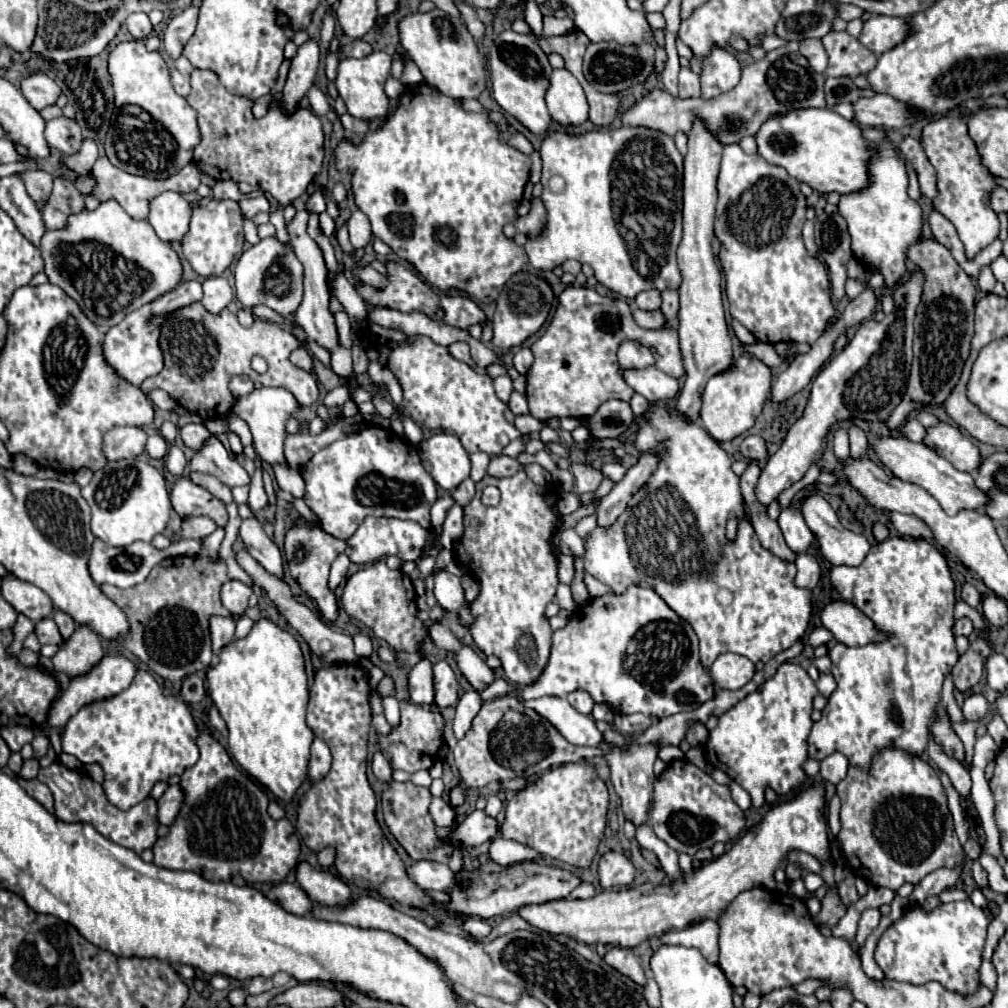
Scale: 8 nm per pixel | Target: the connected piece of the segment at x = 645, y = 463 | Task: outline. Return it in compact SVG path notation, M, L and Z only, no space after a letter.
M641 455L639 463L633 465L627 475L615 483L609 495L605 495L597 507L597 525L599 527L611 527L617 517L625 511L629 499L645 485L653 469L657 467L657 457L655 455Z

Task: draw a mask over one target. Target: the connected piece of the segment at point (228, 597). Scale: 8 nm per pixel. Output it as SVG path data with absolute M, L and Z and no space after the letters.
M231 579L231 581L223 583L223 587L221 587L221 601L229 609L231 615L239 617L247 609L247 601L249 601L251 593L253 593L253 589L249 585L245 585L243 581Z

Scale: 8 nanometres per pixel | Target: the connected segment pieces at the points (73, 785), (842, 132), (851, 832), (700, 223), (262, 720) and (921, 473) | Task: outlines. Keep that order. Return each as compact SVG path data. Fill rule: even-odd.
M53 763L49 767L43 767L37 775L39 781L43 781L55 799L55 815L61 821L85 821L91 823L103 837L107 837L109 841L123 845L127 849L133 849L135 853L143 853L145 849L153 847L155 839L157 839L157 805L151 797L147 797L145 801L133 805L129 811L121 811L115 805L111 805L103 793L103 787L99 783L95 783L91 777L87 777L87 773L83 771L71 771L61 763Z
M801 109L789 115L773 115L755 135L757 153L771 165L783 167L791 177L827 195L831 191L851 193L867 187L867 161L871 149L861 129L829 109Z
M895 747L881 749L867 769L849 767L847 777L837 785L841 799L841 831L837 839L843 843L843 855L853 875L863 877L871 885L897 891L903 883L917 883L939 867L965 863L965 851L955 835L953 819L947 809L947 795L935 769L921 757Z
M693 123L689 131L689 143L687 143L687 155L685 155L685 173L683 173L683 241L677 249L677 261L679 269L683 275L683 283L679 287L679 297L681 297L681 309L679 309L679 341L681 341L681 355L683 355L683 365L687 371L687 381L681 389L681 395L677 399L675 409L683 413L687 419L697 421L699 409L701 409L701 393L705 383L713 377L719 375L721 371L727 371L733 367L733 349L731 349L731 337L723 313L723 297L721 297L721 273L715 265L713 251L711 251L711 239L713 239L713 217L715 217L715 203L717 203L717 173L719 173L719 161L721 161L721 151L723 145L721 141L703 127L703 123Z
M259 619L247 637L231 641L217 657L219 663L207 667L207 685L227 723L231 755L273 795L291 801L307 777L309 747L315 739L305 723L307 673L299 641L273 621Z
M889 435L889 437L875 437L873 441L873 451L877 455L877 459L901 481L907 483L915 483L919 487L923 487L929 495L933 495L939 505L945 509L947 515L955 515L959 509L979 509L987 503L985 493L981 493L975 483L973 477L969 473L957 471L947 459L939 457L933 449L929 449L923 443L913 443L901 435Z

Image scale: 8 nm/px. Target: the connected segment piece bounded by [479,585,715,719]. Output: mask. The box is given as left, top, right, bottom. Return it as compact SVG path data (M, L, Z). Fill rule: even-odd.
M629 587L625 593L617 595L613 591L587 601L579 607L569 623L553 633L553 647L549 663L543 675L529 687L515 687L507 681L495 681L487 689L479 693L481 701L493 701L513 689L519 689L523 699L537 699L545 695L565 697L571 691L587 691L595 703L605 703L617 713L643 713L653 715L657 719L675 715L679 711L695 711L701 703L713 699L715 685L709 673L703 669L699 661L697 635L687 621L683 621L653 589L645 587Z

